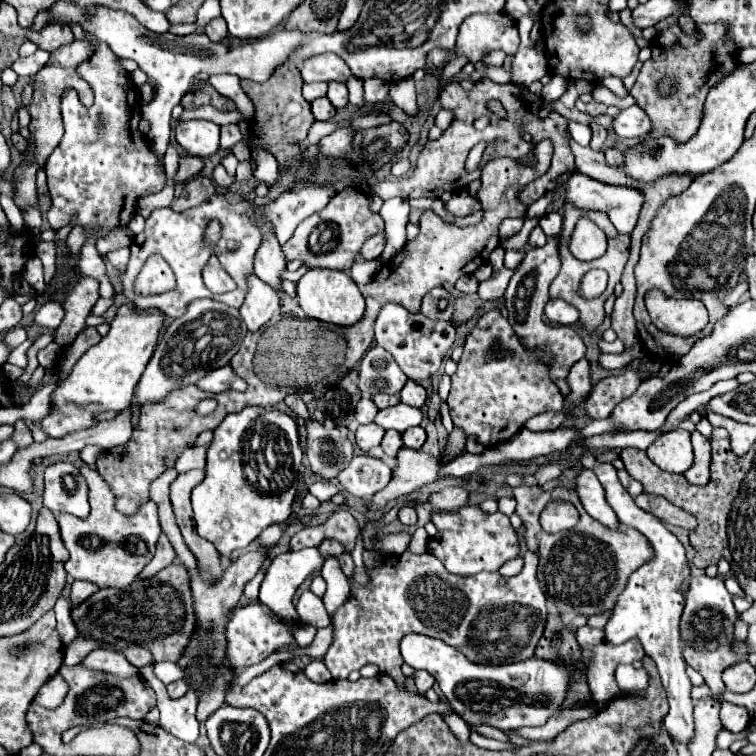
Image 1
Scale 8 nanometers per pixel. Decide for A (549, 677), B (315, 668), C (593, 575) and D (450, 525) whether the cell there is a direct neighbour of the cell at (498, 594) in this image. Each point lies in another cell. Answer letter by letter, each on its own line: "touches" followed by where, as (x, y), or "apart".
A: touches (455, 649)
B: touches (327, 669)
C: touches (537, 576)
D: touches (457, 573)

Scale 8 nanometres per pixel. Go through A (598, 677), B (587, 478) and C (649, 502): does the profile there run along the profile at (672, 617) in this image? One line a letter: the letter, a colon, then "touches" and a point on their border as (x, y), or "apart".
A: touches (626, 641)
B: touches (604, 495)
C: touches (648, 512)

